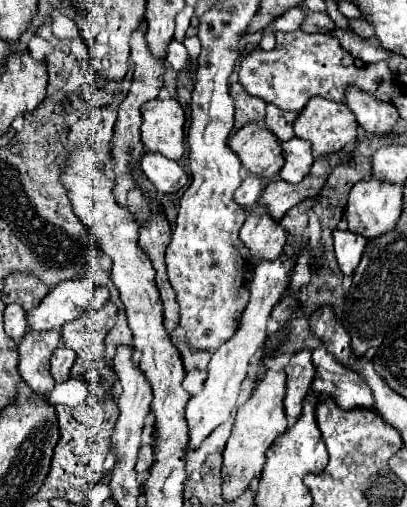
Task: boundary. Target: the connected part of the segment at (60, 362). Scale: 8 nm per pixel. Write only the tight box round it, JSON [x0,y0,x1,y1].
[51,346,77,382]

